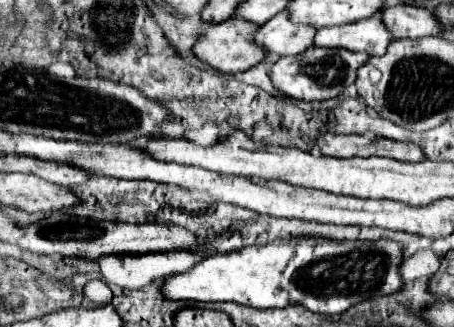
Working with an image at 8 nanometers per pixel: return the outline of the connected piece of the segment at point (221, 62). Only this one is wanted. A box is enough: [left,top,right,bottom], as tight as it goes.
[194,18,266,74]

